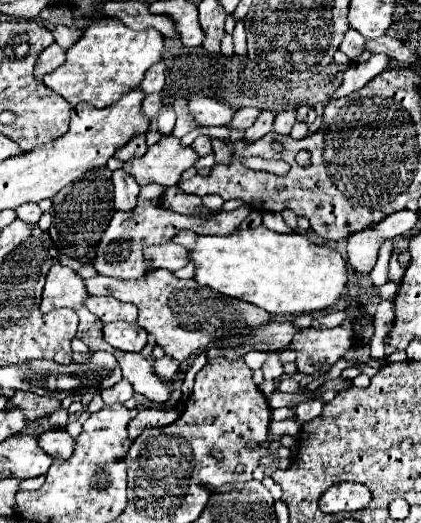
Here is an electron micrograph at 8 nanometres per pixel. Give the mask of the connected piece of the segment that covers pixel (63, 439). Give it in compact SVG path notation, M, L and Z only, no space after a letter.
M52 429L40 435L40 447L54 459L70 459L74 453L74 437L64 429Z

